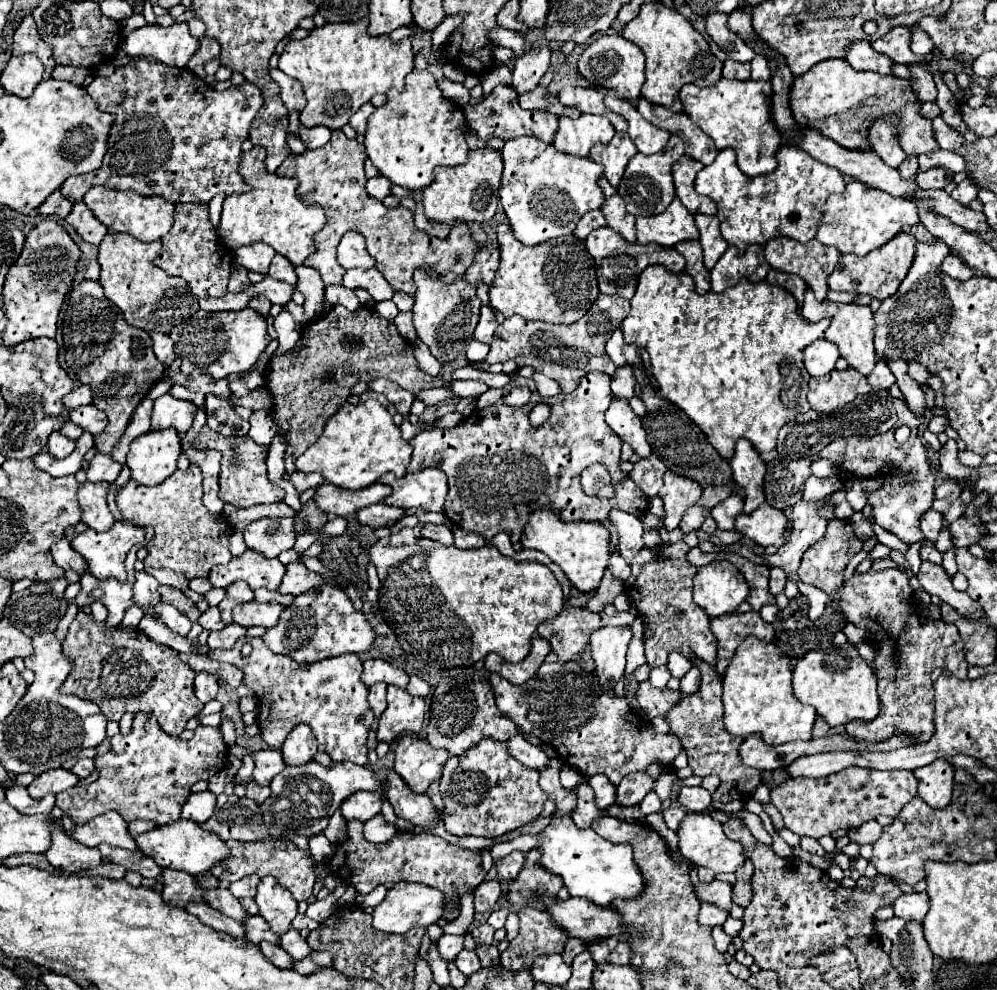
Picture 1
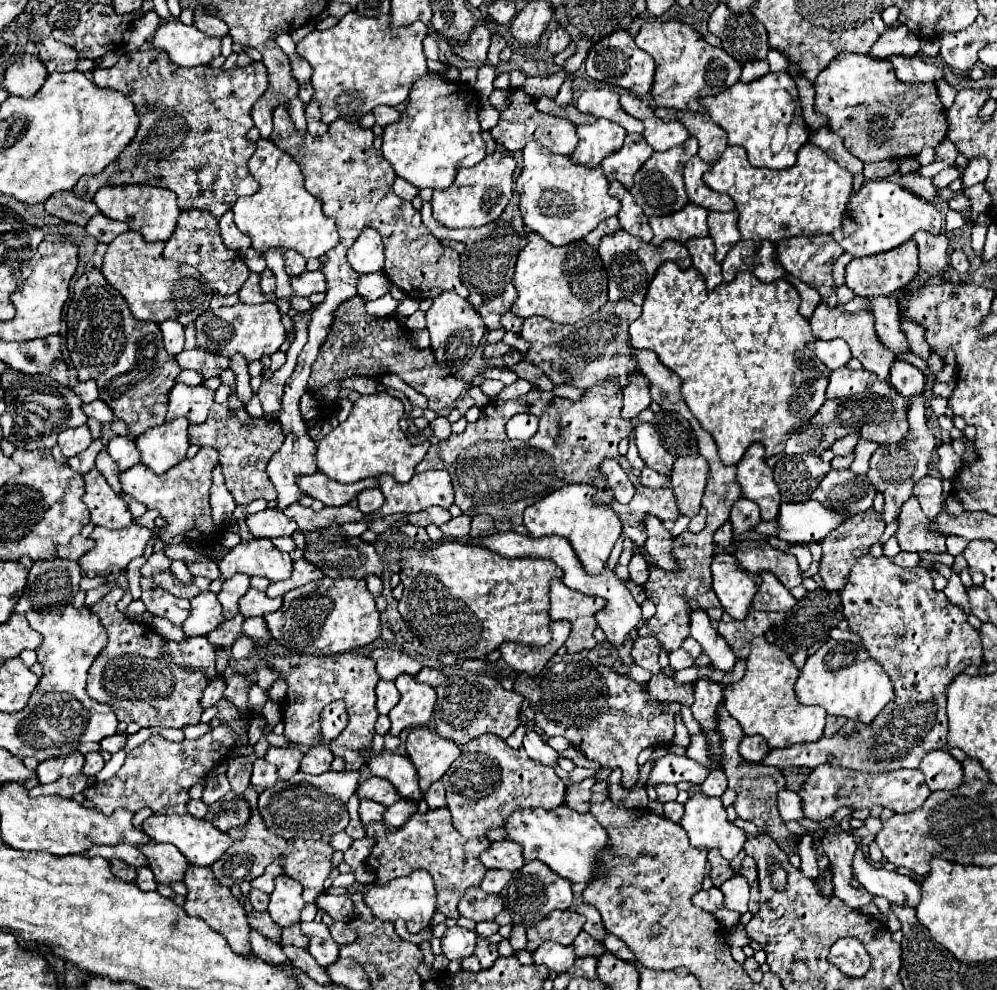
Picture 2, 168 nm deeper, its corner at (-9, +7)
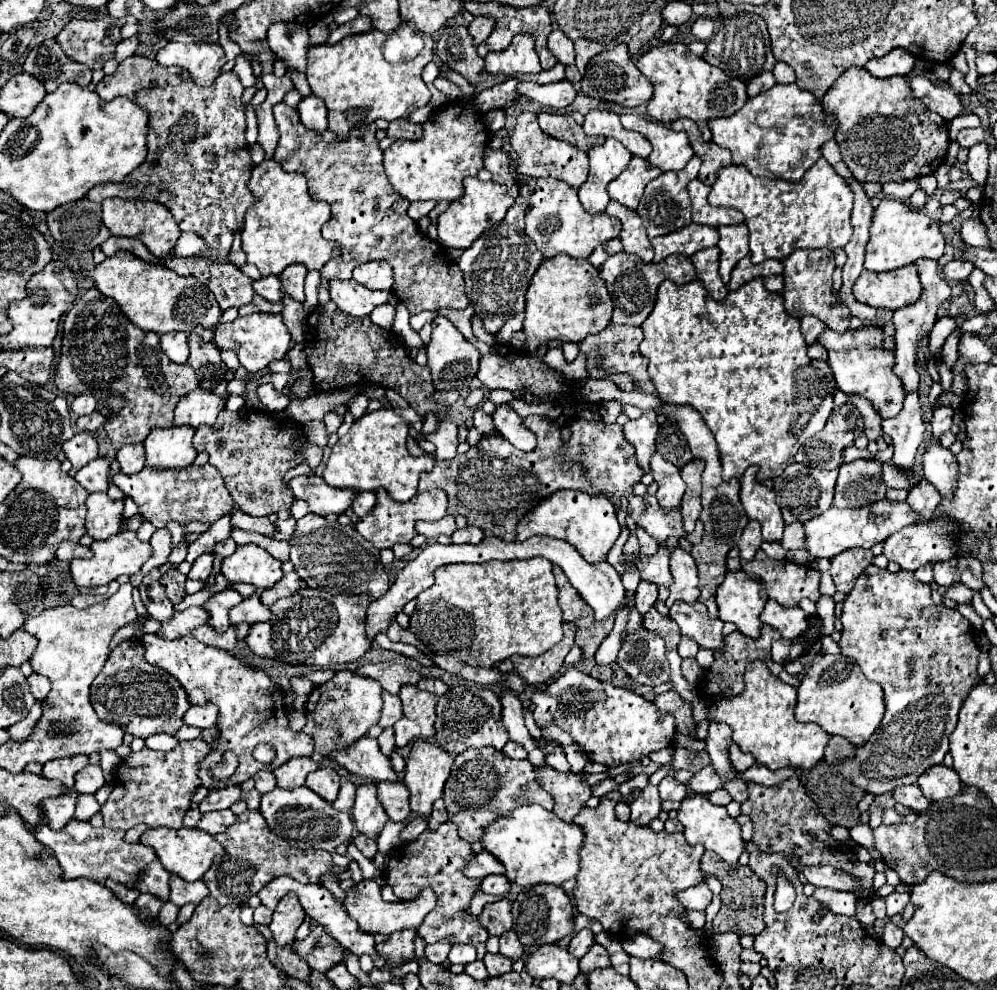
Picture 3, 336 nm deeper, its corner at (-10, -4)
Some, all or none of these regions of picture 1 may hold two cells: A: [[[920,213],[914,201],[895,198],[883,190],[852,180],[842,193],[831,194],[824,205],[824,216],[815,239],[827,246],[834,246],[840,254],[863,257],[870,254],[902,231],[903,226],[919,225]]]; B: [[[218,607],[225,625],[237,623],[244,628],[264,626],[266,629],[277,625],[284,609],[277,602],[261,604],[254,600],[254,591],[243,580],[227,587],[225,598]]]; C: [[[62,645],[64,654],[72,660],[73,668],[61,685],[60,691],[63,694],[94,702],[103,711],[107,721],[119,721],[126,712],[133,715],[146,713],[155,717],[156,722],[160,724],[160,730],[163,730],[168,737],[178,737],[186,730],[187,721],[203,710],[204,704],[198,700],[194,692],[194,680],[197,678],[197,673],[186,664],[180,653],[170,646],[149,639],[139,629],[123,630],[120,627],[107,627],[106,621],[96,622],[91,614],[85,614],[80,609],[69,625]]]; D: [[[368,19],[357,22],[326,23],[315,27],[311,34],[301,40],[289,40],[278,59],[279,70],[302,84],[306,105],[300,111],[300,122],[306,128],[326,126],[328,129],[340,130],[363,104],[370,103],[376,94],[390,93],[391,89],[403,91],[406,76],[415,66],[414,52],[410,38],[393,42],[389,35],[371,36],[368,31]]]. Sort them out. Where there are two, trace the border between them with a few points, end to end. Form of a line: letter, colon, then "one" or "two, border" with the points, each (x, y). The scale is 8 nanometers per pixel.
A: one
B: two, border (253, 600), (239, 603), (231, 611), (233, 622)
C: one
D: one

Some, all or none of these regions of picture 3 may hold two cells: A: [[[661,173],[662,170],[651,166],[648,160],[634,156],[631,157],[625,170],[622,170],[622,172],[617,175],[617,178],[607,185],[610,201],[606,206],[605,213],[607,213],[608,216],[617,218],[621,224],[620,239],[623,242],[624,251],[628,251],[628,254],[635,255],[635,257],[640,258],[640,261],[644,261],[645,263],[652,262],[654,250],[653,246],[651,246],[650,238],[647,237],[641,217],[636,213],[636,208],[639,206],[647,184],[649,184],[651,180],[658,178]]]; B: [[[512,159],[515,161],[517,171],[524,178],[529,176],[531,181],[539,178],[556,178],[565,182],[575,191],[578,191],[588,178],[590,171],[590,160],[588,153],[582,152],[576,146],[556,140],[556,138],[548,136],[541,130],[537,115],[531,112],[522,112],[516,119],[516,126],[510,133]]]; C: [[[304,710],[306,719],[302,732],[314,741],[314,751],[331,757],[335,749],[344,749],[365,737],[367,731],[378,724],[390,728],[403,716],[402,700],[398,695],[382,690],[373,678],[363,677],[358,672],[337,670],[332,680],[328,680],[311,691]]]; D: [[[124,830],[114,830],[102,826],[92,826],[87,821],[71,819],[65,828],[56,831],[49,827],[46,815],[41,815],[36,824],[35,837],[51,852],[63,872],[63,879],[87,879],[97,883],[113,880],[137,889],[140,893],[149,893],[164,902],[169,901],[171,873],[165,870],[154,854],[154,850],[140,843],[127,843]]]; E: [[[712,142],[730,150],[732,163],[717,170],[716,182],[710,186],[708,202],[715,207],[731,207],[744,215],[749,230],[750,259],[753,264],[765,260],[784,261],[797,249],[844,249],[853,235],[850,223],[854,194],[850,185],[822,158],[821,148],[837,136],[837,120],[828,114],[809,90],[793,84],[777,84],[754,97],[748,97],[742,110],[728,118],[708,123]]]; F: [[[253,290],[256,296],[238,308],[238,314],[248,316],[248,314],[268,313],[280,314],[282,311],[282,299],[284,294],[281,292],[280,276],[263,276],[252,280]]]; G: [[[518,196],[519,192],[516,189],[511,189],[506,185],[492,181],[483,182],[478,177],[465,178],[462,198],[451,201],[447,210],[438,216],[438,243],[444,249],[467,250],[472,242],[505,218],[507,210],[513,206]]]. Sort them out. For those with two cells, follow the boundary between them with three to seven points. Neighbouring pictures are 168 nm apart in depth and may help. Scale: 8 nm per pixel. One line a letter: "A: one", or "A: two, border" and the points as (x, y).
A: two, border (610, 200), (613, 199), (635, 210)
B: one
C: two, border (383, 690), (381, 693), (382, 705), (378, 723)
D: two, border (156, 859), (144, 869), (144, 872), (136, 880), (136, 888)
E: two, border (821, 156), (796, 181), (757, 176), (743, 165), (732, 163)
F: two, border (256, 295), (261, 295), (270, 301), (281, 302)
G: one

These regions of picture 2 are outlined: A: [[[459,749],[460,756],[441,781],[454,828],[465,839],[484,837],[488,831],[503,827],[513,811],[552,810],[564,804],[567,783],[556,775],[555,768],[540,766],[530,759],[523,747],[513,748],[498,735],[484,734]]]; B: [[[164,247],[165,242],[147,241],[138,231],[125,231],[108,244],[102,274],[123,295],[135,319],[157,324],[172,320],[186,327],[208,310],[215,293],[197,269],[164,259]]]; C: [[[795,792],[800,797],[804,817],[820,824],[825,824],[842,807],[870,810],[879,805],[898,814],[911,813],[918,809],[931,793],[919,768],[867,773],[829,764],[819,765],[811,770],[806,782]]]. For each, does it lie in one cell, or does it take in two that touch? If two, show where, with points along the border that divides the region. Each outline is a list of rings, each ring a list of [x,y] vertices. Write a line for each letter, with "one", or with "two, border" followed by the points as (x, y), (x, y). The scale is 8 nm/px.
A: one
B: one
C: one

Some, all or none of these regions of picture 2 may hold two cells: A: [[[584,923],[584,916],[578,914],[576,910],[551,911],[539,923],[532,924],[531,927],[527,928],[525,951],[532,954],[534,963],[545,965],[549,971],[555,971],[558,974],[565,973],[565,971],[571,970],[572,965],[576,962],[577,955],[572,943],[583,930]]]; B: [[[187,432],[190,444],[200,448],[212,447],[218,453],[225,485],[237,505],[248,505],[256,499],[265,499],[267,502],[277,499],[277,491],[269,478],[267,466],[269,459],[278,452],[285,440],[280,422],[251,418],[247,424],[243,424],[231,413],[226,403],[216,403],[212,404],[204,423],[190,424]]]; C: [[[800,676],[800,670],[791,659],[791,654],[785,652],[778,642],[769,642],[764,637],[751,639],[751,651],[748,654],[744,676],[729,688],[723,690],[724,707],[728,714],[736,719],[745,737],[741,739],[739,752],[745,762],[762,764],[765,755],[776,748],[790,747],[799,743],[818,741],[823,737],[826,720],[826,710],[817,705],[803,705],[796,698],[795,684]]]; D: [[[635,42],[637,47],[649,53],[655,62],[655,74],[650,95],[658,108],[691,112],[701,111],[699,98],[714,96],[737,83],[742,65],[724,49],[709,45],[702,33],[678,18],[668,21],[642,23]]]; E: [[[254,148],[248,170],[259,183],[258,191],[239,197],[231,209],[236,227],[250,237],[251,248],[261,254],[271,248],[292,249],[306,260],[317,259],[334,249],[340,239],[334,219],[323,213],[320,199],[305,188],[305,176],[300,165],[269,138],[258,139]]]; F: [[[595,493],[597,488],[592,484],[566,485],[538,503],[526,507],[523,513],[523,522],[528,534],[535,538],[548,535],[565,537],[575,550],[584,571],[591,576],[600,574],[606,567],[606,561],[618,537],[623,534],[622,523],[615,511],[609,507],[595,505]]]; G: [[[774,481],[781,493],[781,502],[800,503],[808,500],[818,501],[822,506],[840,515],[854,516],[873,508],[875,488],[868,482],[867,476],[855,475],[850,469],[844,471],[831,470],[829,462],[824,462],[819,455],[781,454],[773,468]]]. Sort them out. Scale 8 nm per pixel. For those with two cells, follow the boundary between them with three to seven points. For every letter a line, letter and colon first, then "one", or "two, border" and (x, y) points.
A: two, border (571, 945), (564, 945), (554, 940), (545, 940), (531, 953)
B: one
C: two, border (745, 736), (758, 734), (771, 749)
D: one
E: one
F: one
G: two, border (830, 469), (811, 492), (809, 495), (810, 499)

